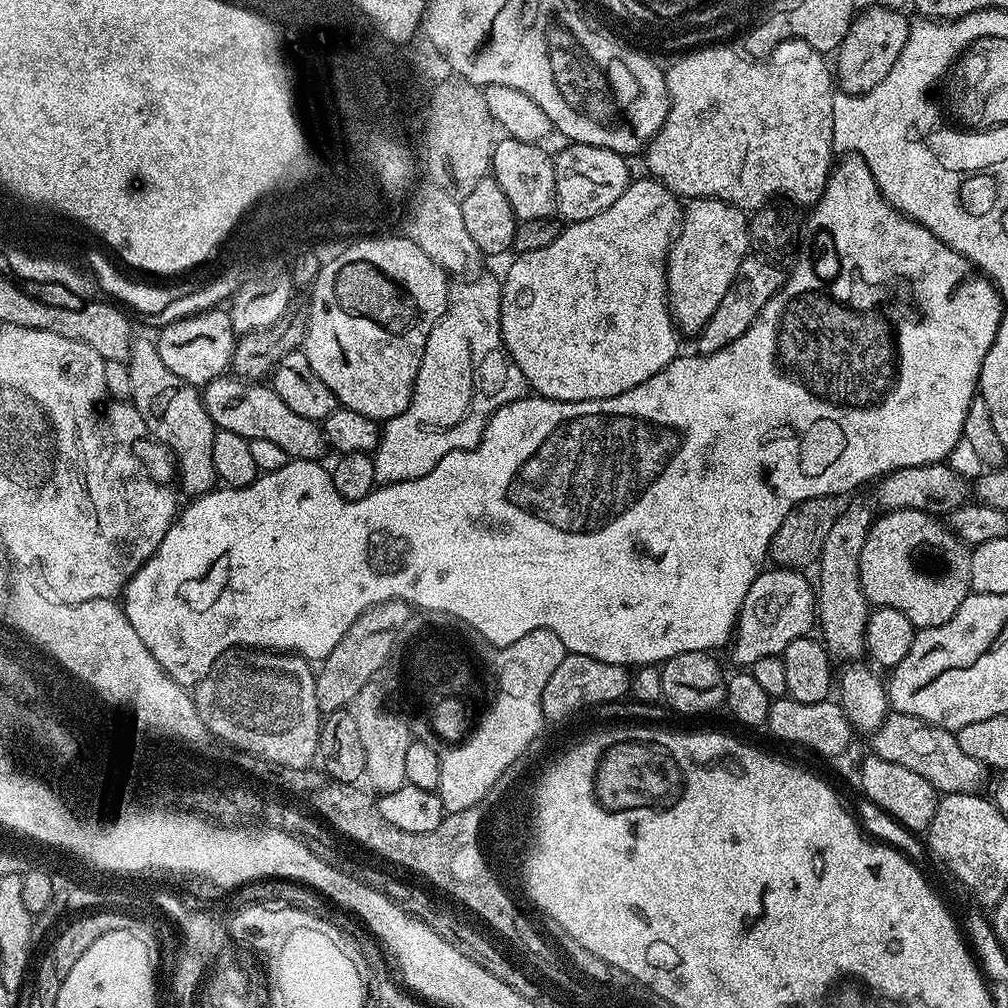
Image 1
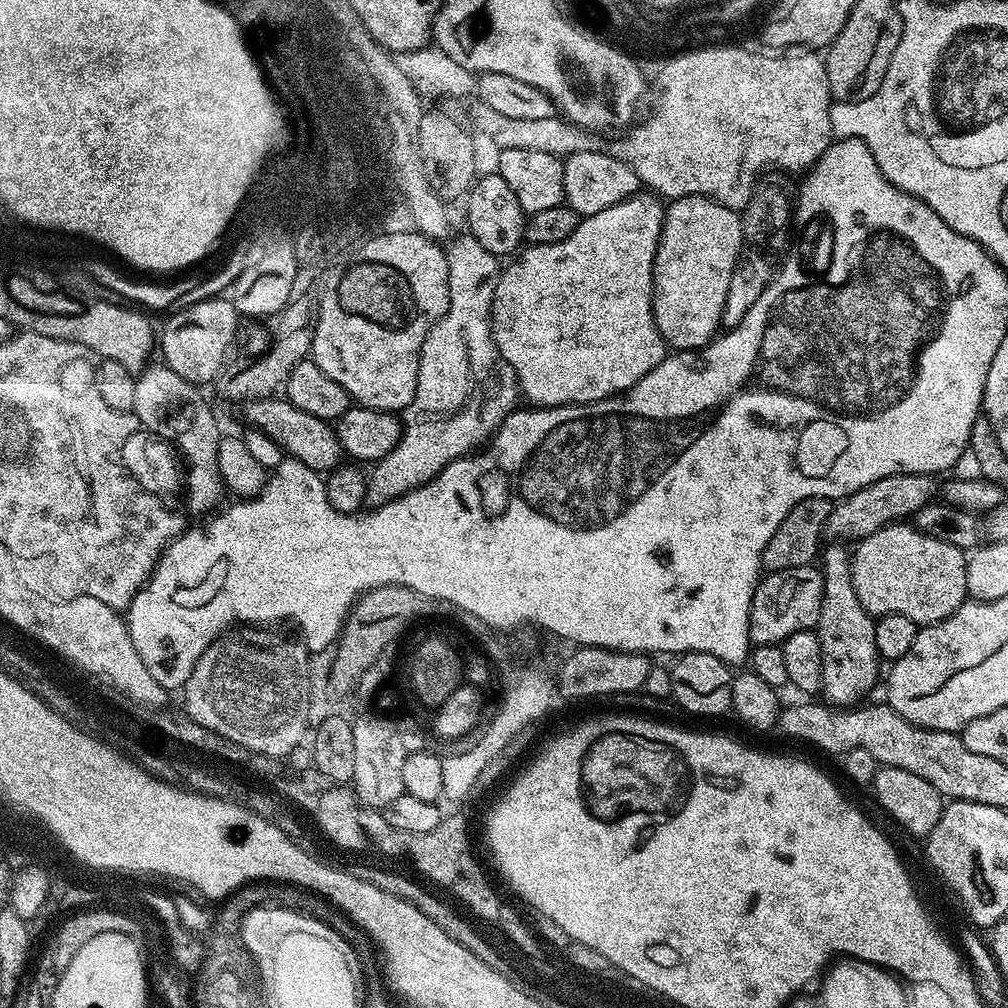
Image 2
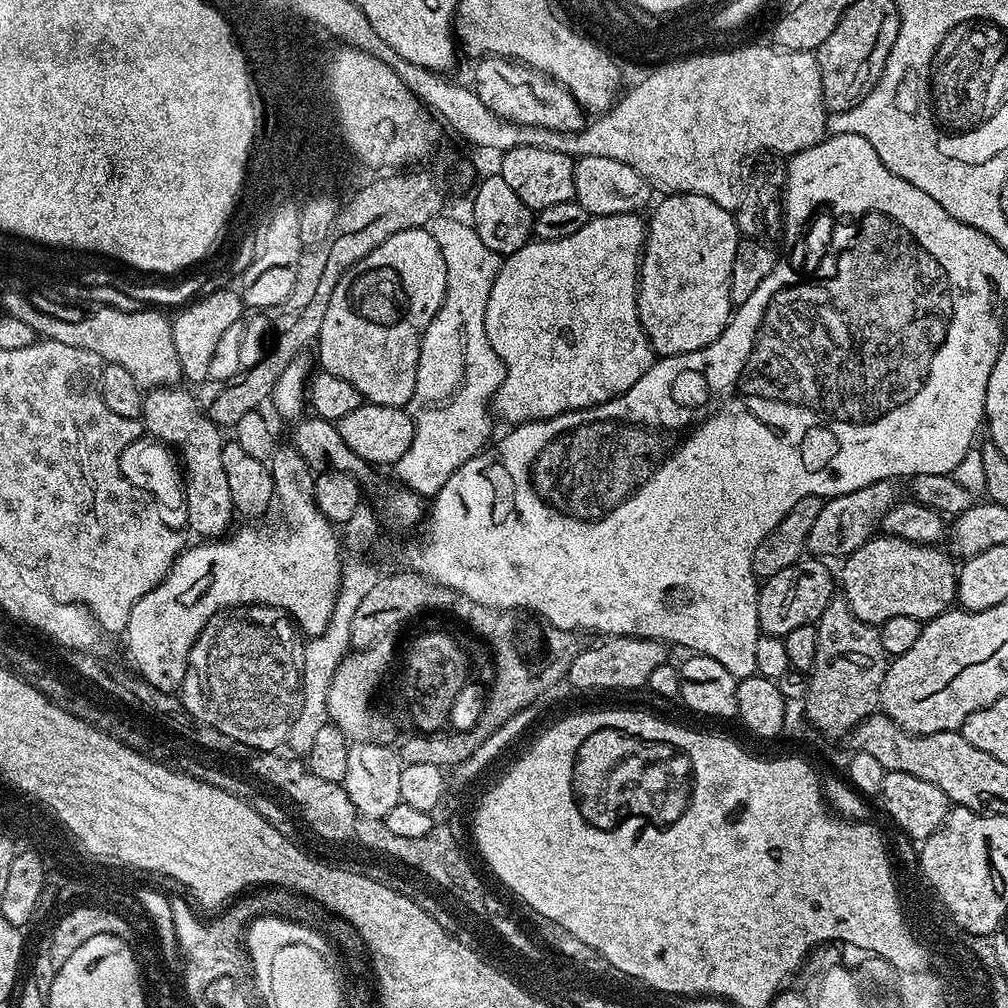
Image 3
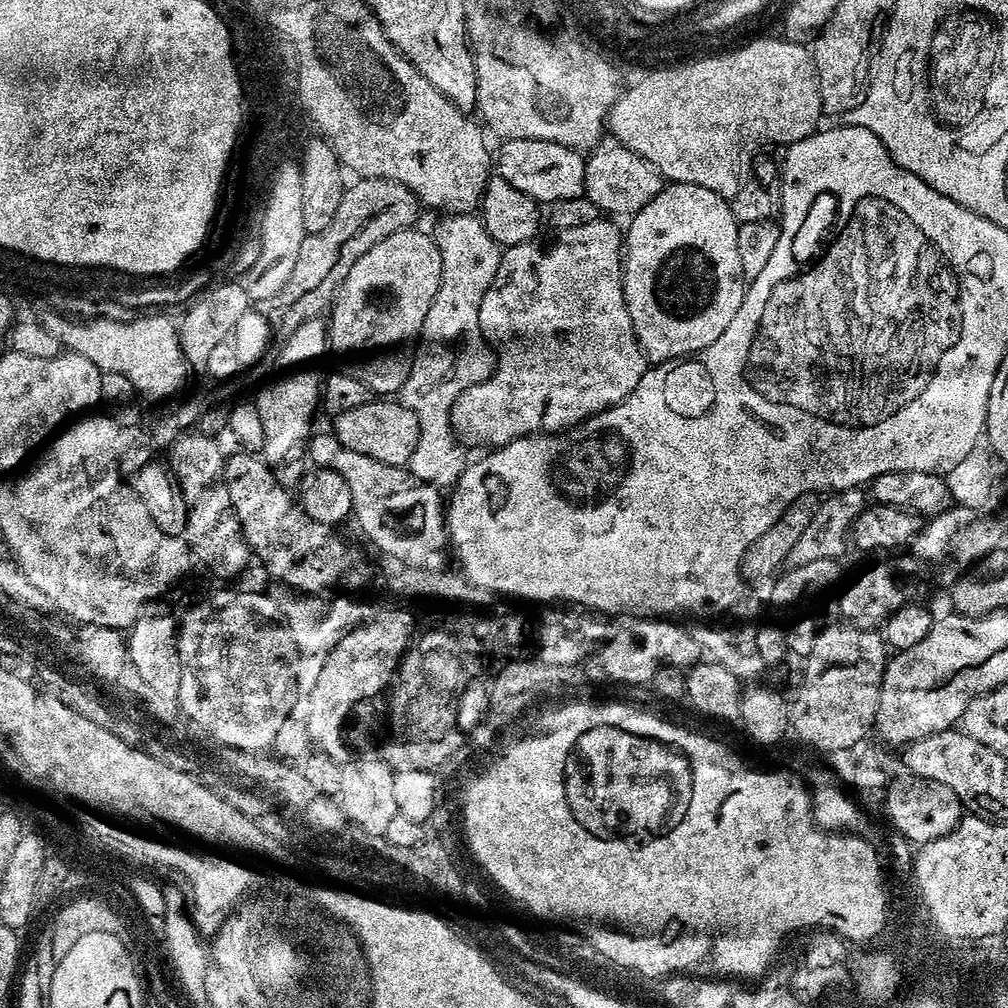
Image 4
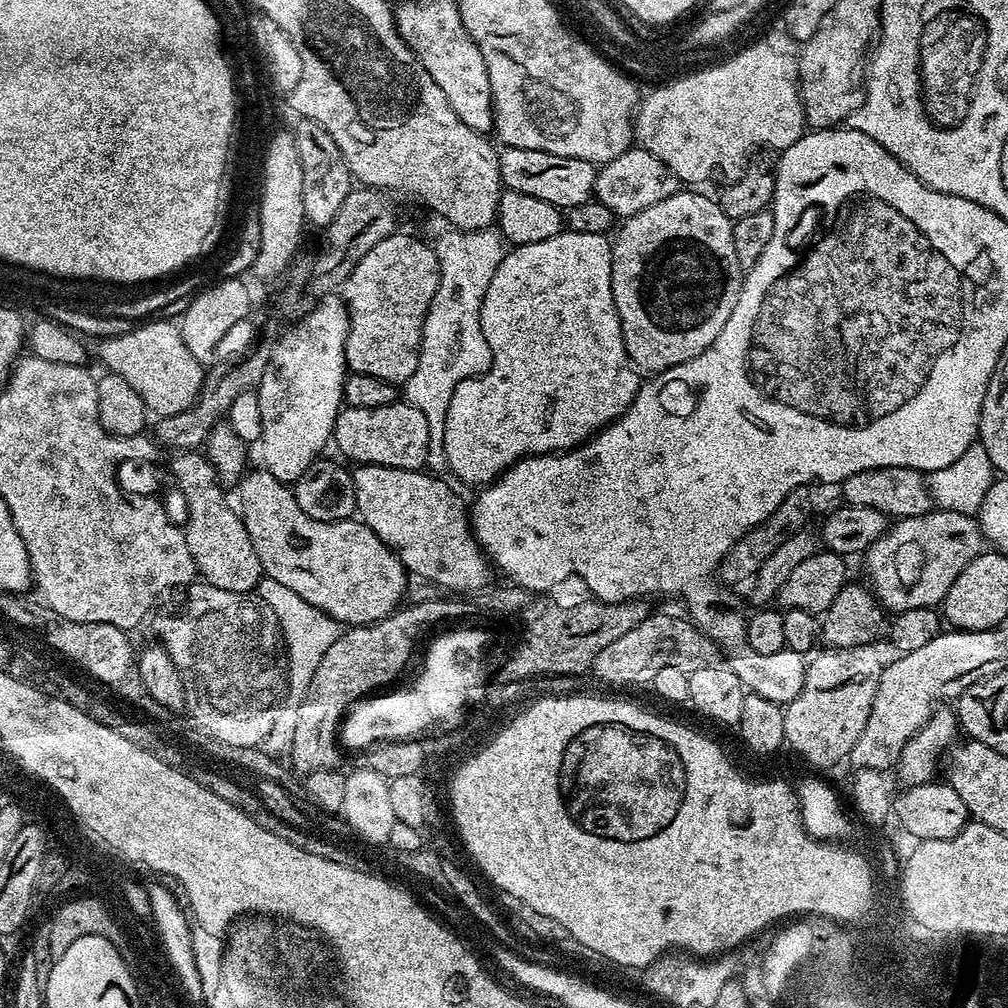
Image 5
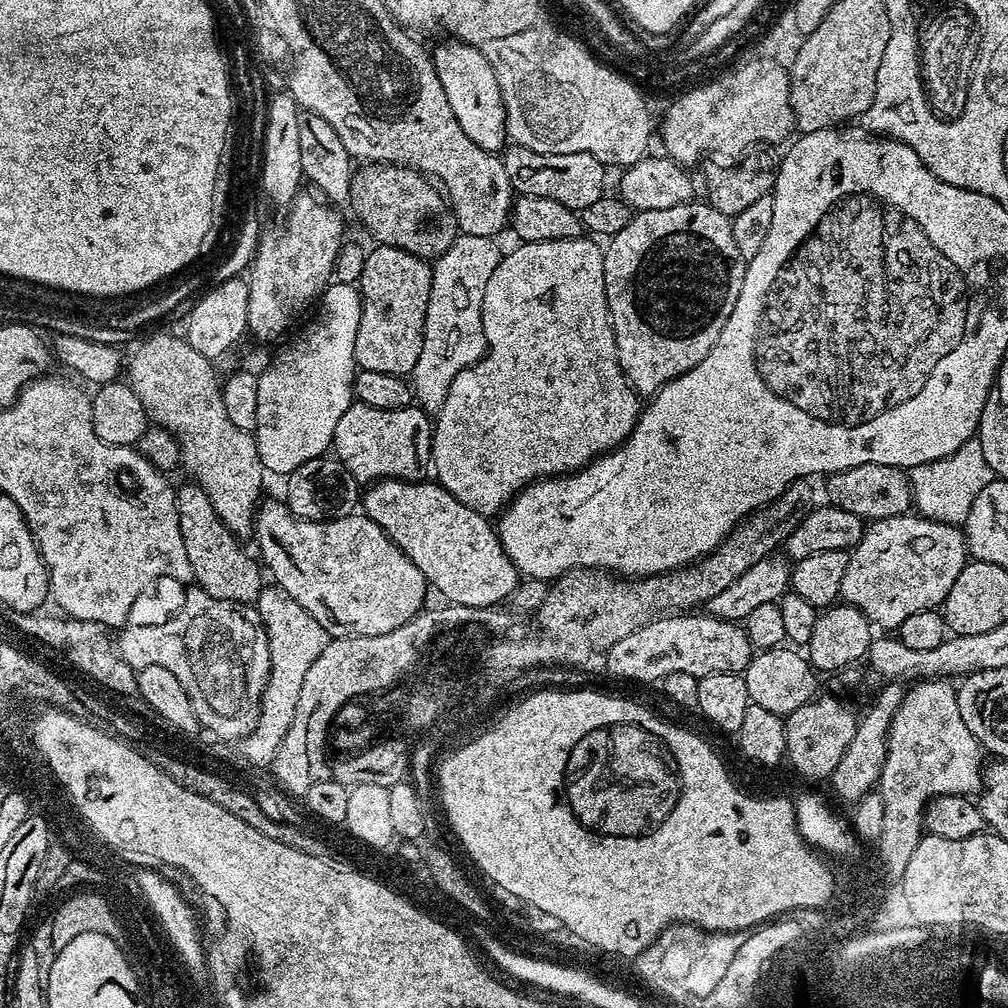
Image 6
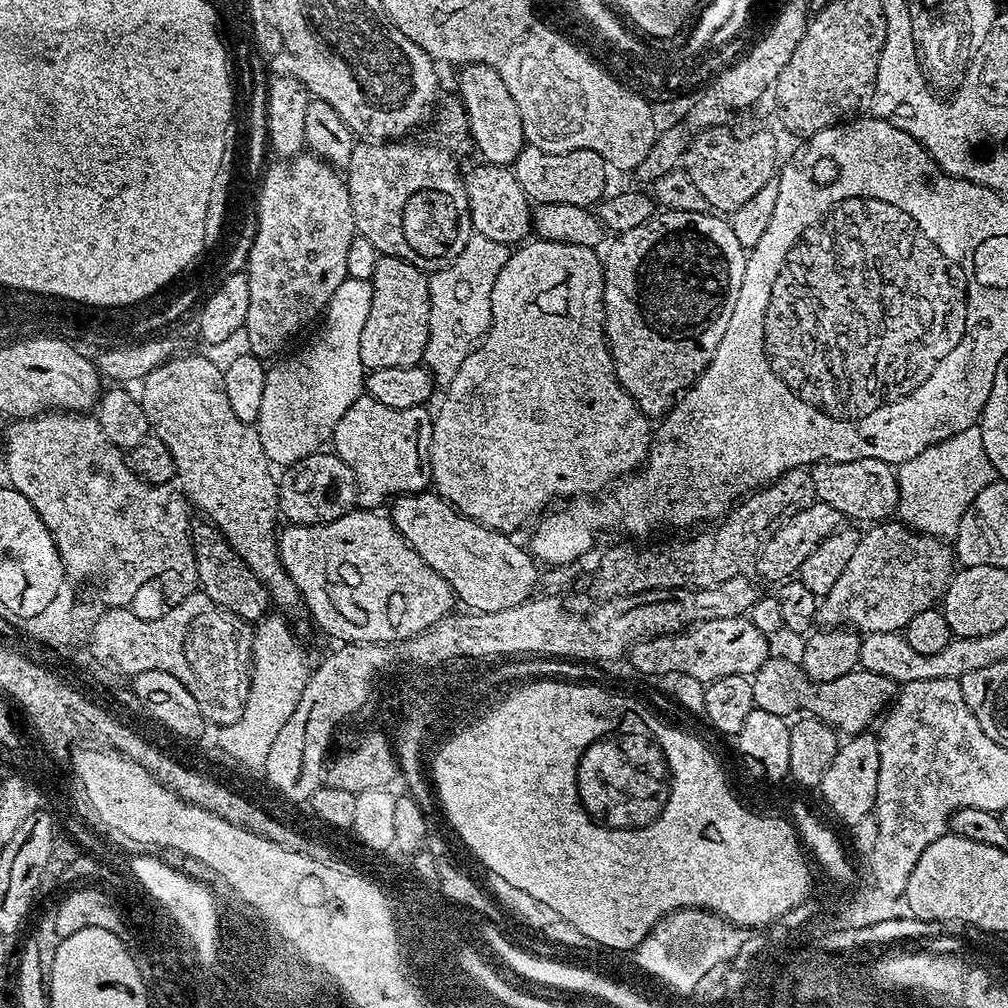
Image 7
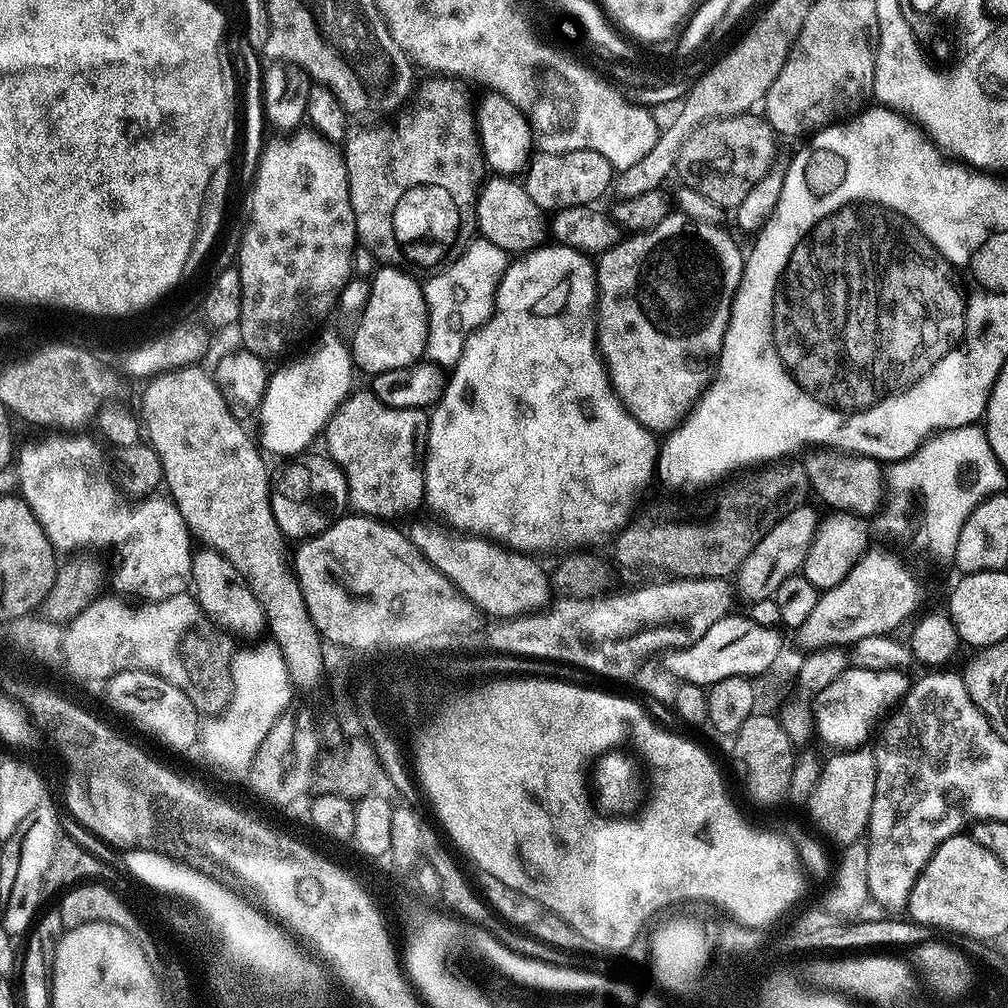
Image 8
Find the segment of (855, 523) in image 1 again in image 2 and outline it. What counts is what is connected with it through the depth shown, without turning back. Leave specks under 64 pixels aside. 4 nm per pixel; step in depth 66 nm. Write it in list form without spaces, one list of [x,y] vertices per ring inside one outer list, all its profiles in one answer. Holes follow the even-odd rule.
[[[832,542],[823,549],[824,601],[814,629],[822,646],[822,696],[827,703],[836,708],[857,705],[863,694],[868,693],[879,676],[880,679],[882,676],[882,661],[878,654],[878,646],[874,642],[876,620],[864,609],[862,602],[858,602],[858,594],[854,594],[852,552],[844,548],[847,547],[843,543]]]

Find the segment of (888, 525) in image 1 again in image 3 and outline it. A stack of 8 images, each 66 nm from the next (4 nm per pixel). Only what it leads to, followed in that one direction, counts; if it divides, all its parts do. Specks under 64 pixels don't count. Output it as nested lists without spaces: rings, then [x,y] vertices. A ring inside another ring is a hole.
[[[873,535],[872,539],[858,546],[858,550],[843,557],[840,572],[838,568],[843,600],[858,619],[873,626],[899,616],[921,622],[941,616],[956,600],[958,568],[955,563],[952,565],[953,557],[940,550],[931,544],[906,542],[897,536]]]

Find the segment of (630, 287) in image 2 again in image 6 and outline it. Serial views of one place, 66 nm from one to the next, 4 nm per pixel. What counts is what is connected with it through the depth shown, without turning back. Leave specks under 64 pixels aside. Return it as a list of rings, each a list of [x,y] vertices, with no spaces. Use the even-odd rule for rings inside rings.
[[[592,238],[574,240],[551,240],[533,244],[517,243],[513,252],[505,251],[500,257],[490,282],[486,282],[486,294],[482,298],[482,322],[484,323],[484,342],[486,351],[477,364],[471,364],[462,370],[450,382],[446,402],[442,402],[440,411],[435,413],[432,429],[431,467],[436,467],[435,479],[447,492],[454,494],[458,502],[478,510],[484,516],[491,517],[499,513],[511,501],[512,497],[524,489],[533,480],[542,480],[550,476],[562,476],[569,472],[579,472],[592,463],[597,456],[613,451],[624,443],[625,438],[634,430],[642,411],[642,400],[633,390],[624,376],[618,362],[618,350],[614,342],[612,319],[608,317],[606,286],[604,285],[604,254],[601,245]]]

